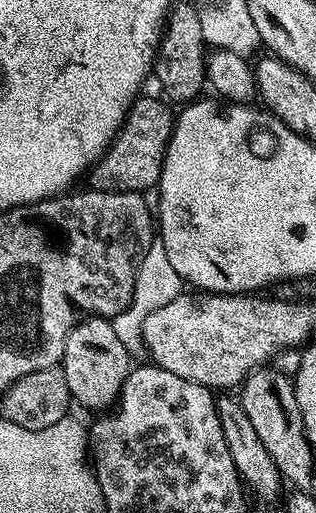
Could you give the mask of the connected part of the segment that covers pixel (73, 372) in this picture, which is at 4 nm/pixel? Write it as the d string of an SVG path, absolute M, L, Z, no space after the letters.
M93 315L79 320L64 343L64 355L60 362L64 379L68 379L71 398L77 404L79 401L86 409L109 410L117 402L130 374L130 357L131 350L126 349L124 343L120 343L120 338L116 336L113 320Z

